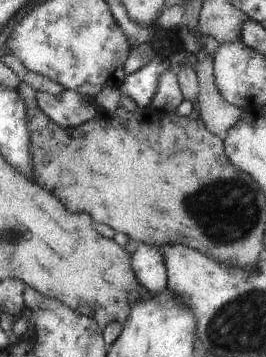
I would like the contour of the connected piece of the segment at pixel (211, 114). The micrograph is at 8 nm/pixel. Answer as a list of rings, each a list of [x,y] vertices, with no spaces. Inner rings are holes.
[[[202,50],[194,54],[197,57],[198,79],[197,107],[201,121],[212,134],[224,136],[226,131],[240,118],[241,109],[227,103],[215,87],[212,76],[212,57]]]

